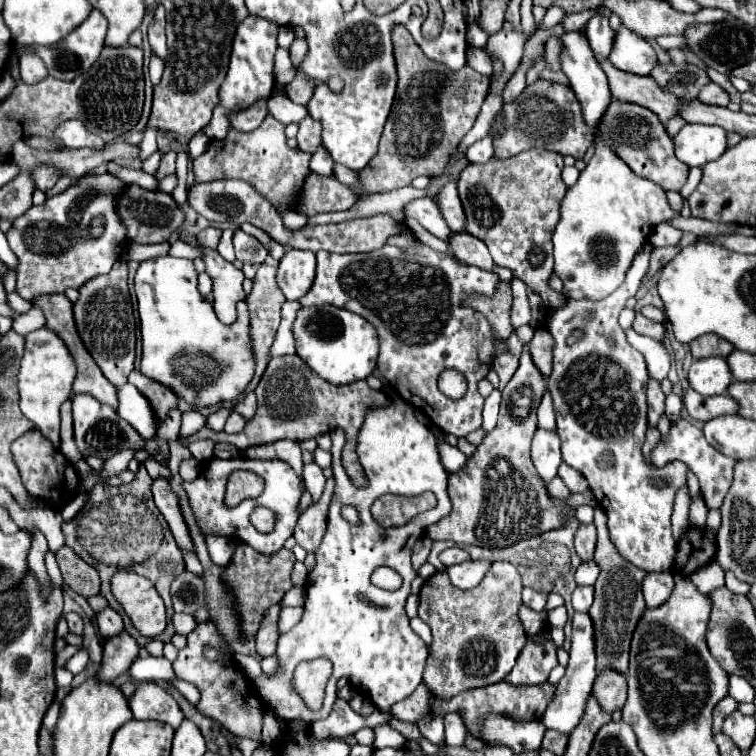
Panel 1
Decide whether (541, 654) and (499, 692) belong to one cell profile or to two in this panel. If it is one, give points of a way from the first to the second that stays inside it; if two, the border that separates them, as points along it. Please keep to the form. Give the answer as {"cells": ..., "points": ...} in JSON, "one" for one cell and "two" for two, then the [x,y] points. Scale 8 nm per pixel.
{"cells":"two","points":[[505,680],[516,687],[519,687],[519,685],[532,687],[548,682]]}

